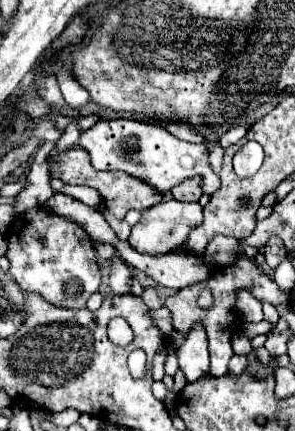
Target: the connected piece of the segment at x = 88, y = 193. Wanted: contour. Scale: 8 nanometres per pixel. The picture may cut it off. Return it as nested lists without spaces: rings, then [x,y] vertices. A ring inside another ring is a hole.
[[[66,185],[66,187],[62,189],[62,193],[74,197],[74,199],[80,199],[82,203],[86,203],[86,205],[90,205],[90,207],[96,207],[96,209],[102,207],[102,197],[100,197],[100,193],[98,193],[96,189],[92,189],[92,187],[72,187],[72,185]]]

